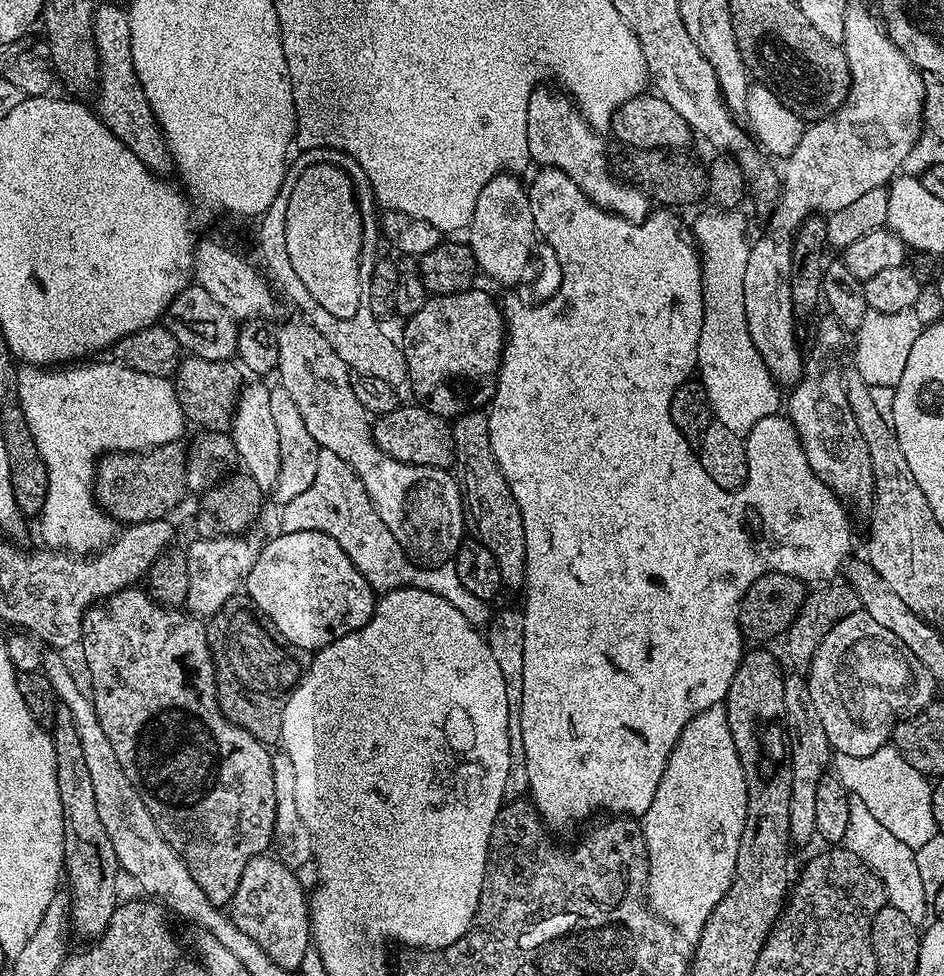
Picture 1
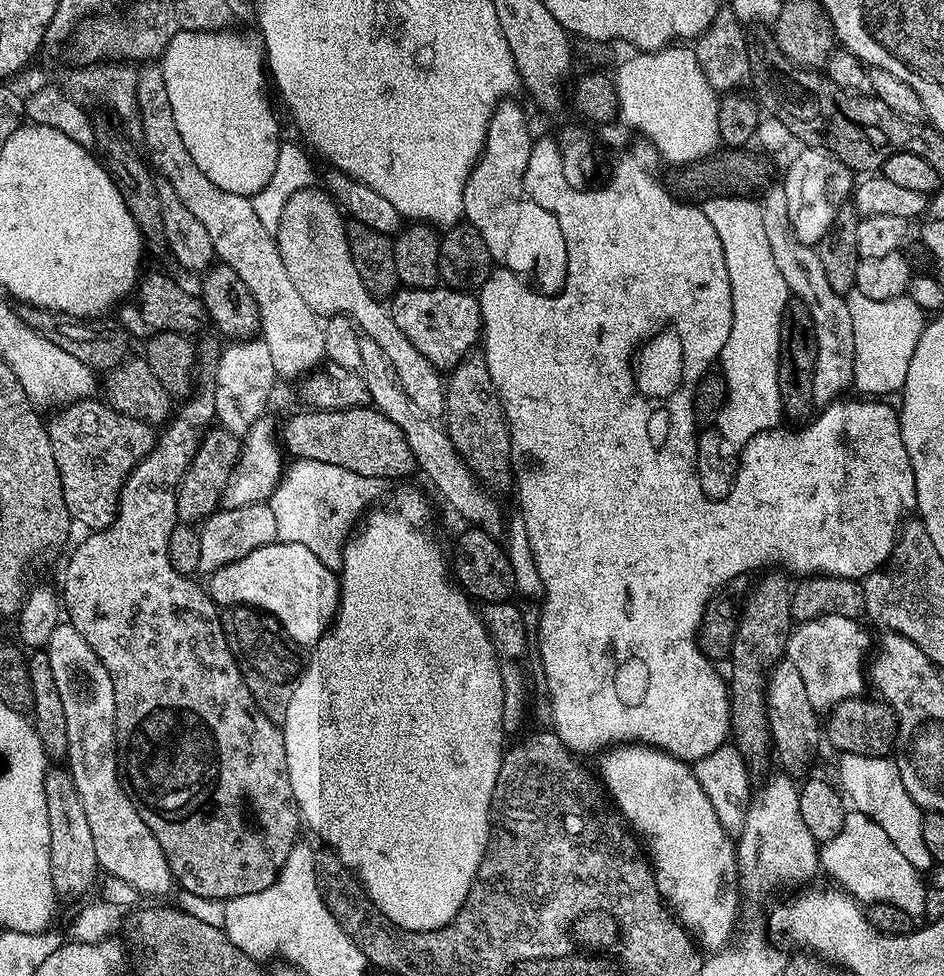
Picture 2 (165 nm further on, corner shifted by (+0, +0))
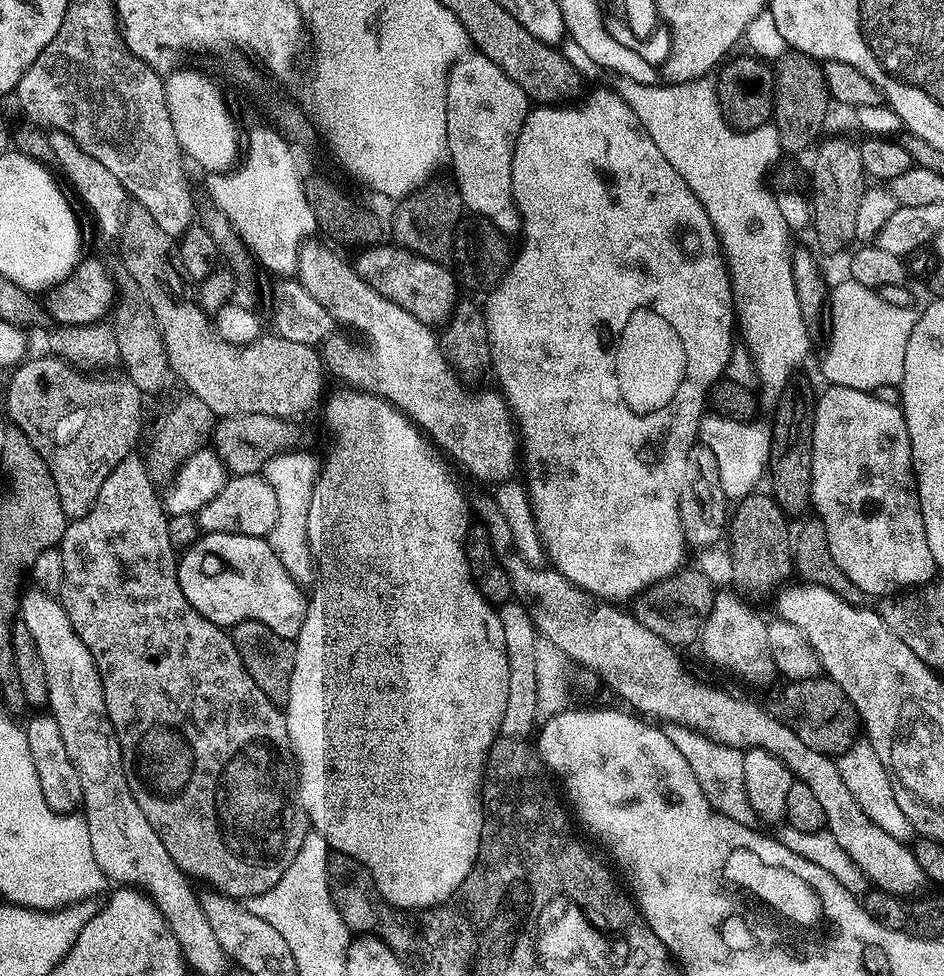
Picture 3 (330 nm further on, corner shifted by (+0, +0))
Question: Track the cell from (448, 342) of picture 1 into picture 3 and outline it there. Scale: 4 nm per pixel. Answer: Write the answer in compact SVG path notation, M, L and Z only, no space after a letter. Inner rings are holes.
M395 242L370 244L357 252L360 253L354 259L356 273L360 275L362 282L366 282L366 286L378 290L382 298L402 306L402 310L414 314L414 318L429 326L443 325L452 315L458 299L458 280L451 267L444 268L448 266L441 261L422 258Z

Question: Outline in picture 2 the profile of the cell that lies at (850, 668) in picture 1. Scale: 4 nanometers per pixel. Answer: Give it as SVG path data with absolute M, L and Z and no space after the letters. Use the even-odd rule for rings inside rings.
M819 616L817 620L797 623L788 636L786 659L798 666L810 706L814 706L817 713L827 713L835 704L865 695L866 661L874 640L868 637L867 630L860 623L859 619Z

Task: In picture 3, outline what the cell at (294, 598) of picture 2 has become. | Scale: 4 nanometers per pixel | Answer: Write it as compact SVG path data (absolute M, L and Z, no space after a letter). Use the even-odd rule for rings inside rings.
M233 532L201 535L179 553L176 573L186 602L219 628L231 630L243 620L253 620L270 626L274 634L282 634L282 638L291 641L302 630L309 597L305 589L286 574L286 566L278 562L267 539Z

